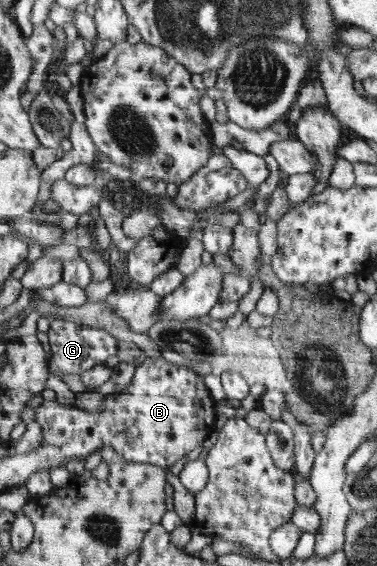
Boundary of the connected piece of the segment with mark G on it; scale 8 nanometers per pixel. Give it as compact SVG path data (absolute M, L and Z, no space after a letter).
M63 318L51 320L48 336L51 347L49 369L54 375L59 375L59 372L80 375L95 366L105 365L111 356L116 356L119 352L119 340L107 330L82 326Z

